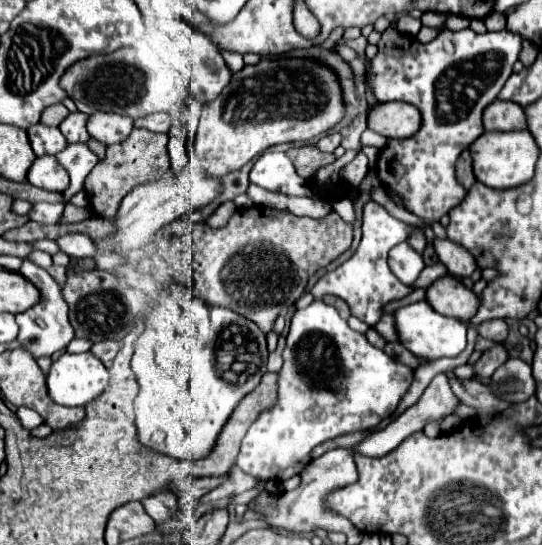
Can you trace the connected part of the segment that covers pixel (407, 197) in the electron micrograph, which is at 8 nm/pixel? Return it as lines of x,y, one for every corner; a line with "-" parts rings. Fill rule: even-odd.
396,23
382,33
378,53
366,67
364,83
380,103
406,101
416,105
422,115
422,125
412,137
390,139
380,149
378,179
402,199
406,211
418,215
428,227
464,199
466,189
456,181
454,163
484,133
482,111
498,97
510,77
512,65
518,61
520,43
522,37
508,29
488,31
484,35
472,29
442,29
430,43
402,35

